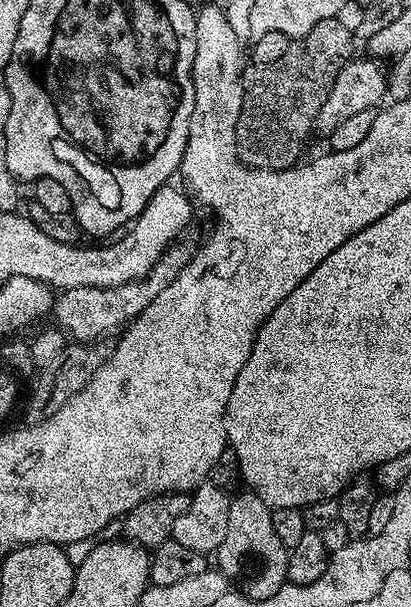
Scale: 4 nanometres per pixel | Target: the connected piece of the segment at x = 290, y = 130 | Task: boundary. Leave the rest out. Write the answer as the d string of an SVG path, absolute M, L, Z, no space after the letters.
M322 20L321 23L317 23L317 26L313 27L309 34L292 40L289 50L285 51L285 55L281 59L277 59L276 63L265 65L253 65L248 64L243 68L242 75L242 103L239 107L239 114L235 118L235 142L237 143L237 155L240 161L247 166L248 169L290 169L300 164L301 158L299 156L303 153L303 148L306 147L310 137L314 136L316 117L324 105L329 92L335 83L336 77L338 77L337 65L339 63L327 63L327 20Z

